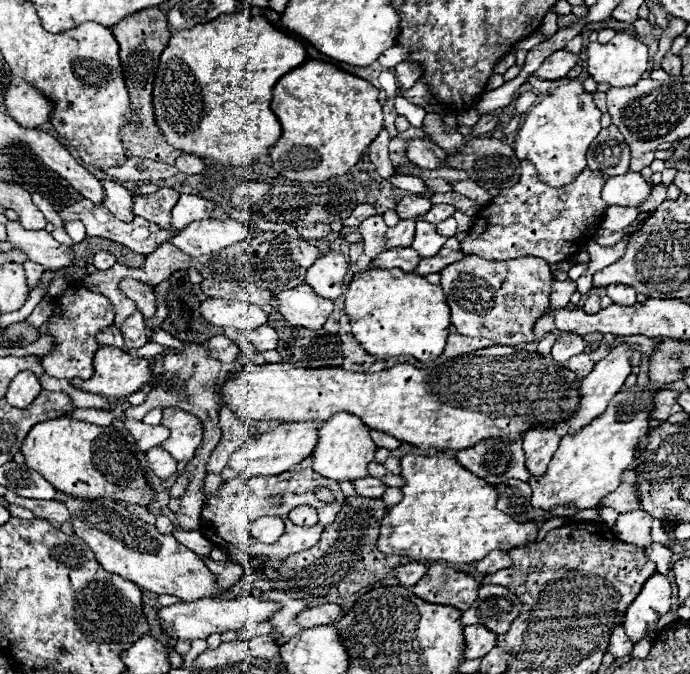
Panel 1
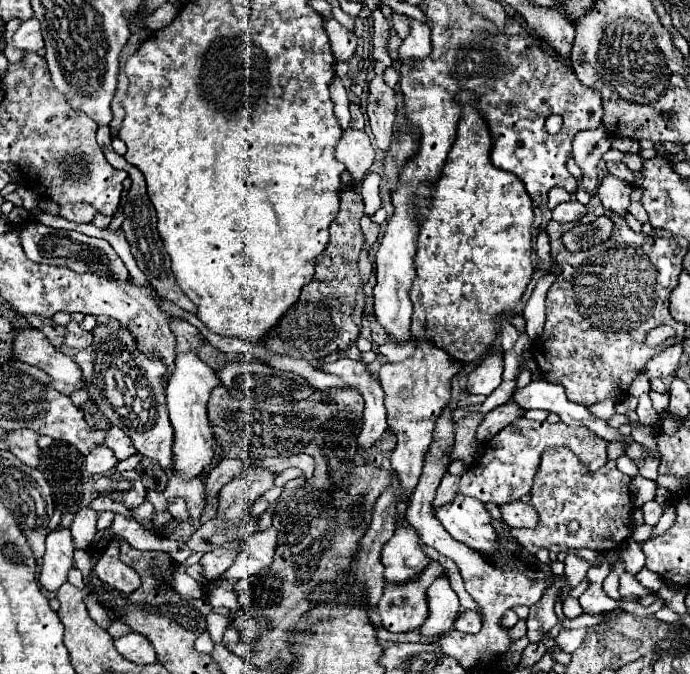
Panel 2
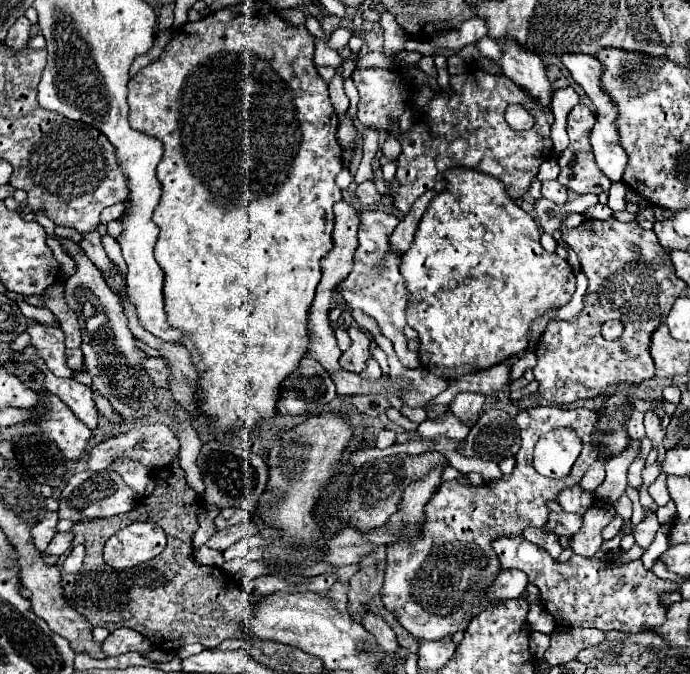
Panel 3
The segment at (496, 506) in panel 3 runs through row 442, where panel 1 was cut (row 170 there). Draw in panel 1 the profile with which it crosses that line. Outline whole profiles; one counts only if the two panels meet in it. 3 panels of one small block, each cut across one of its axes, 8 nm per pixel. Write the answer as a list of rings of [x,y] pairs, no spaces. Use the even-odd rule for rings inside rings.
[[[522,160],[520,170],[520,180],[512,188],[500,190],[500,194],[492,198],[488,206],[480,208],[474,226],[460,242],[460,250],[464,254],[476,254],[490,260],[536,256],[548,264],[558,264],[584,250],[600,226],[602,214],[606,210],[604,200],[600,198],[604,186],[602,174],[586,168],[572,184],[564,188],[552,188],[538,180],[532,162]]]

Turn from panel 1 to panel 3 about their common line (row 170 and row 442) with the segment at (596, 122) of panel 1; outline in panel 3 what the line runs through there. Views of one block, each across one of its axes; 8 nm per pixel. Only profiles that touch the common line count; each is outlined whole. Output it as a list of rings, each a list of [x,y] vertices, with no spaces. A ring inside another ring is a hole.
[[[556,430],[542,436],[534,448],[534,468],[548,478],[568,476],[580,454],[580,440],[572,430]]]

